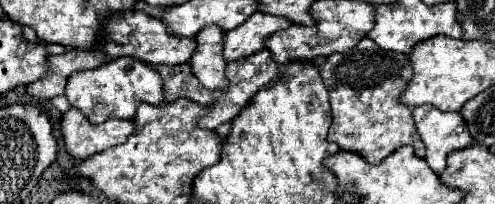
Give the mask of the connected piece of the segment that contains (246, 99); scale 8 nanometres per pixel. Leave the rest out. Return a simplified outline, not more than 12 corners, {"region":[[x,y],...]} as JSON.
{"region":[[269,50],[229,62],[231,90],[199,120],[215,130],[279,78]]}

